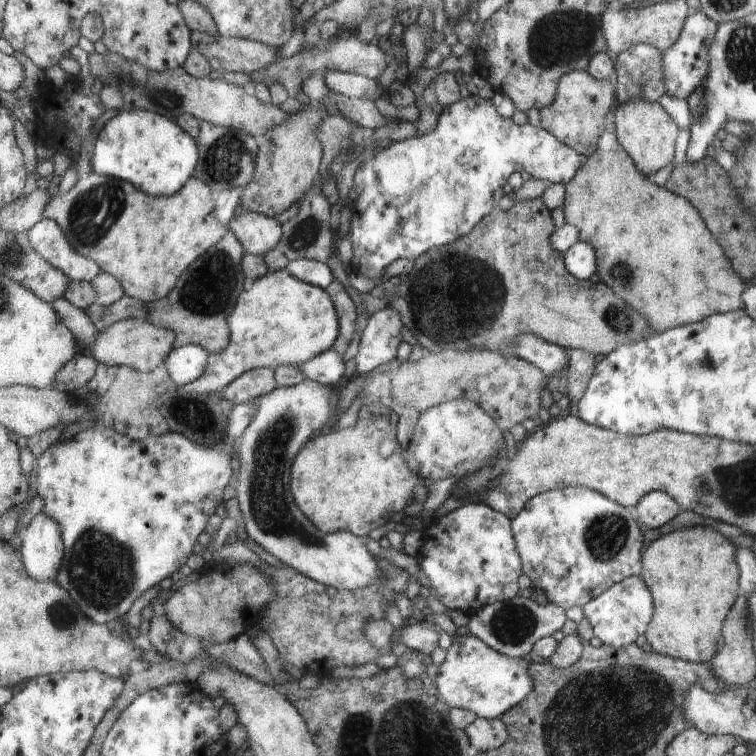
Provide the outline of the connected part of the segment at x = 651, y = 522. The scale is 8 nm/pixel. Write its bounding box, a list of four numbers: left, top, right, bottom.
[634,491,681,529]

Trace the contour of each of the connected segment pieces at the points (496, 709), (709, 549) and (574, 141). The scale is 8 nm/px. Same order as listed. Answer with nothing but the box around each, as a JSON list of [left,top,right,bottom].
[[435,635,535,719],[642,525,741,664],[539,70,615,159]]

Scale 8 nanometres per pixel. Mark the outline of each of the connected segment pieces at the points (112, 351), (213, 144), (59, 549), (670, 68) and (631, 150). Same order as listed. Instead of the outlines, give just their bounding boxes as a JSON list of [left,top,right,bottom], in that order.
[[90,319,177,373],[193,121,258,195],[21,512,65,582],[661,9,718,101],[615,101,678,174]]

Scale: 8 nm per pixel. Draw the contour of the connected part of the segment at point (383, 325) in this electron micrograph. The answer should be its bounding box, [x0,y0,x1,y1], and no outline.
[355,304,403,374]

